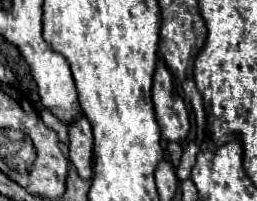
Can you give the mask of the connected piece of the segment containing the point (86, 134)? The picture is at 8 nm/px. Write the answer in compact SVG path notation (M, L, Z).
M86 117L74 121L68 127L70 133L70 161L78 169L78 175L82 179L90 179L94 173L94 135L92 125Z

